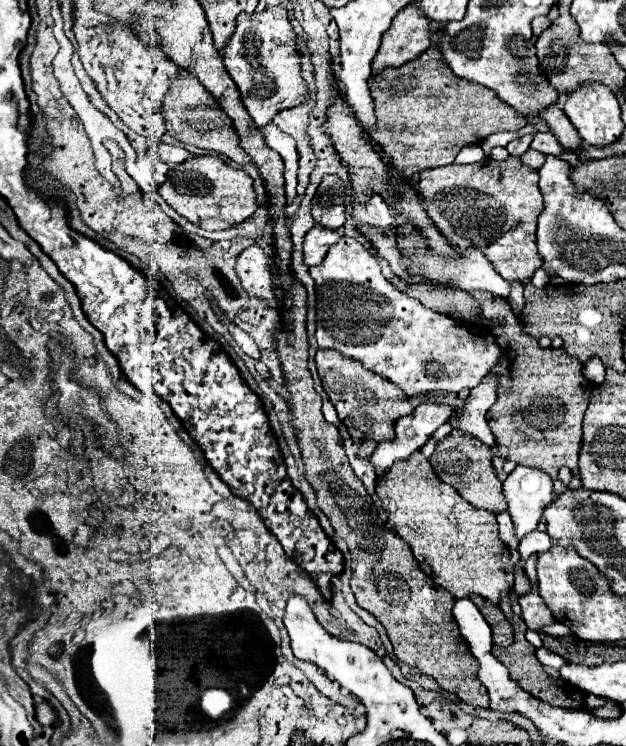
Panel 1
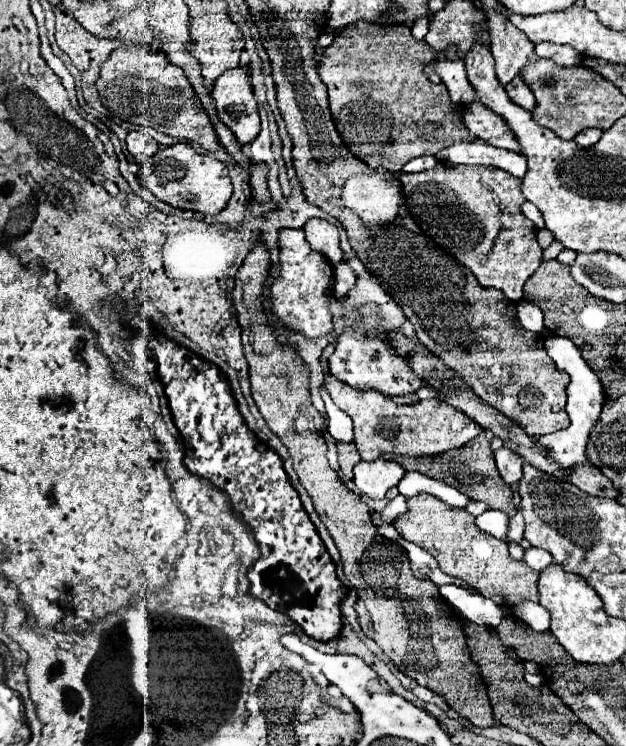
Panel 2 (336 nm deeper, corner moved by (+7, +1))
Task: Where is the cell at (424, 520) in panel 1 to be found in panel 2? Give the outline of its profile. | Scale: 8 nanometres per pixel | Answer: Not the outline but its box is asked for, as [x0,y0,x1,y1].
[395,493,539,607]

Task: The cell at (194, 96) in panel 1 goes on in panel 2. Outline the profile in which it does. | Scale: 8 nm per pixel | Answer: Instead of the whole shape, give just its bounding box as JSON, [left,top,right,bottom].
[95,45,221,153]

